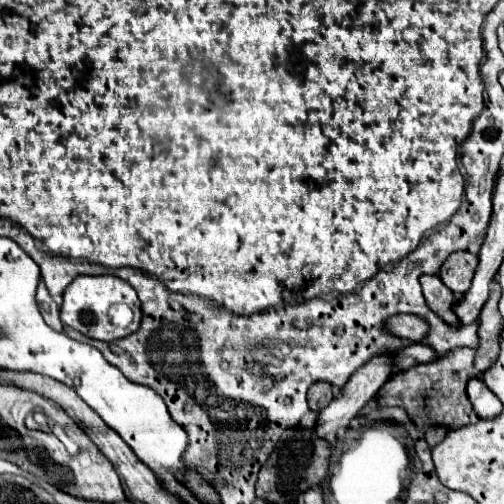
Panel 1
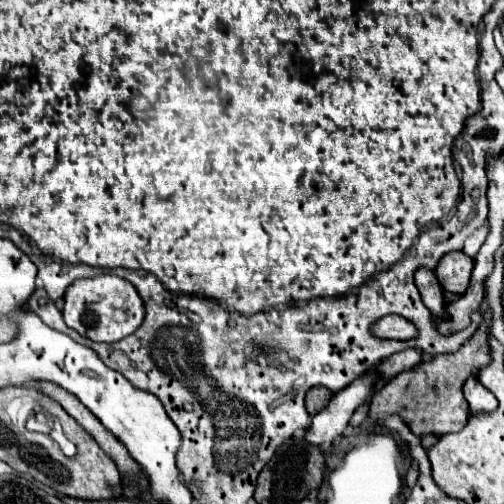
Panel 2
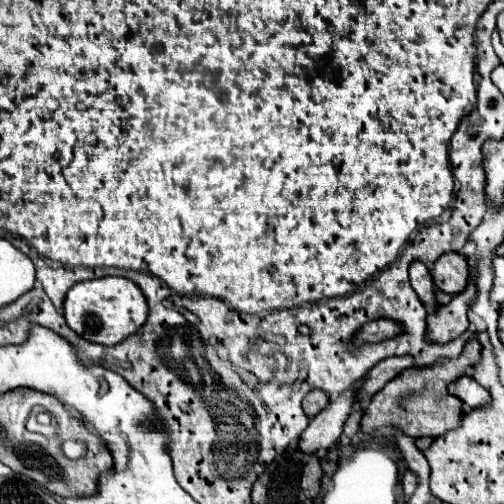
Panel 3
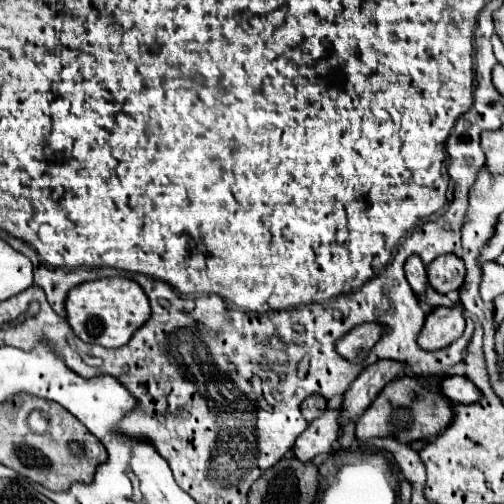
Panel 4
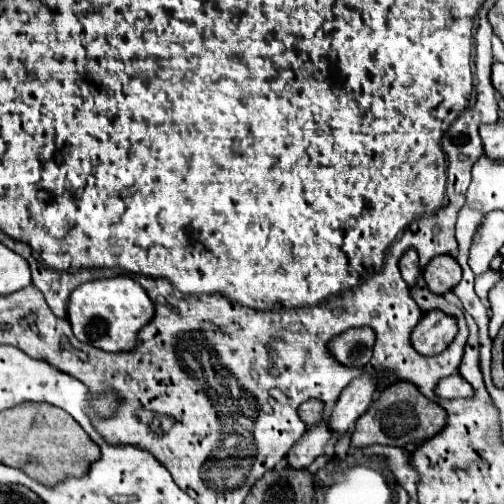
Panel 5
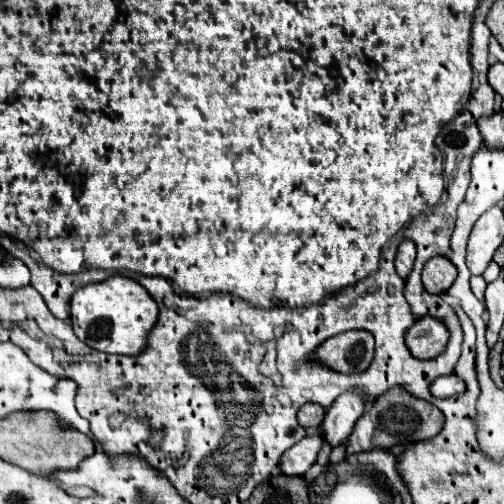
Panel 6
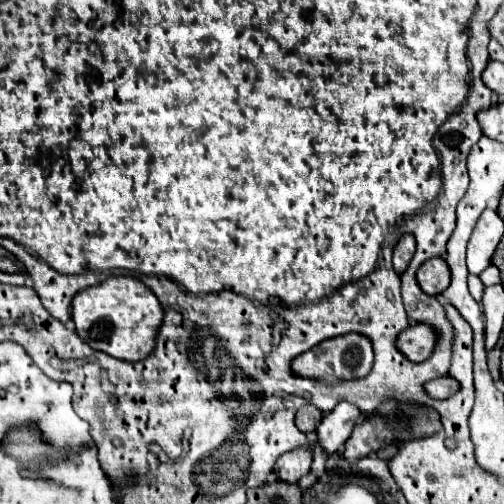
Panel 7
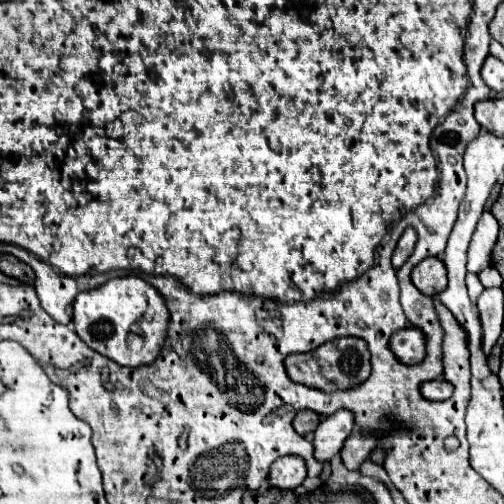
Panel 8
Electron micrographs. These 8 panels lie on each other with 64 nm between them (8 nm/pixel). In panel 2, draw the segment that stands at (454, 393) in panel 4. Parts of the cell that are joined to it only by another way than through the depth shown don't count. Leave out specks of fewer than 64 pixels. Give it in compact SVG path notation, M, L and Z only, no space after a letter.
M468 378L464 382L462 392L464 392L464 398L470 406L470 412L492 412L492 410L496 410L498 400L476 378Z

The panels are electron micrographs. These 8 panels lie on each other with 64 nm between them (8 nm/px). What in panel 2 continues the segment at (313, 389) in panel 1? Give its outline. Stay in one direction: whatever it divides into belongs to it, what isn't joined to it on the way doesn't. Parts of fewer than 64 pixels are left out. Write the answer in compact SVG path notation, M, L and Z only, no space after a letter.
M312 388L312 390L308 390L308 394L306 394L306 410L308 410L308 414L316 414L316 412L320 412L328 402L330 402L330 398L332 398L332 394L326 390L326 388Z

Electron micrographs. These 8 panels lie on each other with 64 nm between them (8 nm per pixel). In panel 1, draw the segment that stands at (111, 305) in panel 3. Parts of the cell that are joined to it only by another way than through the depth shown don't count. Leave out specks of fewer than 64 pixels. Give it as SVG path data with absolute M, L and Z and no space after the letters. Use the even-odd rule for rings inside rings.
M78 276L64 290L64 302L62 302L62 308L60 308L60 318L62 318L64 324L68 324L70 328L82 332L88 338L112 342L112 340L124 338L124 336L128 336L128 334L138 330L140 318L142 318L142 310L140 310L140 300L136 296L136 290L128 282L120 280L118 276ZM118 302L124 302L124 304L128 304L132 308L132 312L136 314L136 326L120 328L120 326L112 326L110 324L108 308L112 304L118 304Z

